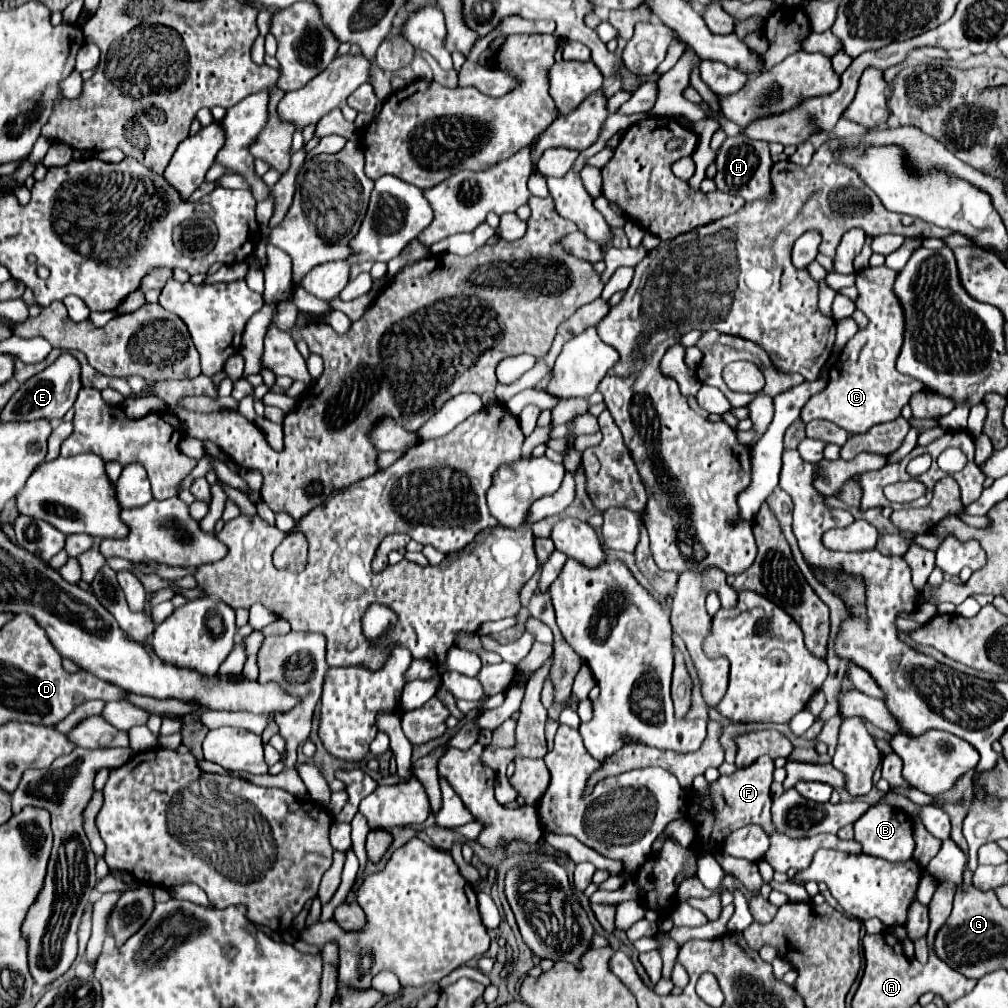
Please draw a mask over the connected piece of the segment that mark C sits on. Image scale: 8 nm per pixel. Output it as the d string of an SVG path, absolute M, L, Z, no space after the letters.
M868 266L856 274L856 288L860 292L856 308L866 314L868 326L864 330L858 330L848 340L840 354L840 360L830 370L828 386L820 394L812 396L806 408L802 408L800 418L806 424L812 420L828 420L844 428L848 434L862 434L876 424L896 420L910 398L926 390L920 380L904 376L896 370L896 358L904 340L902 306L894 296L896 276L896 270L890 270L886 266Z

